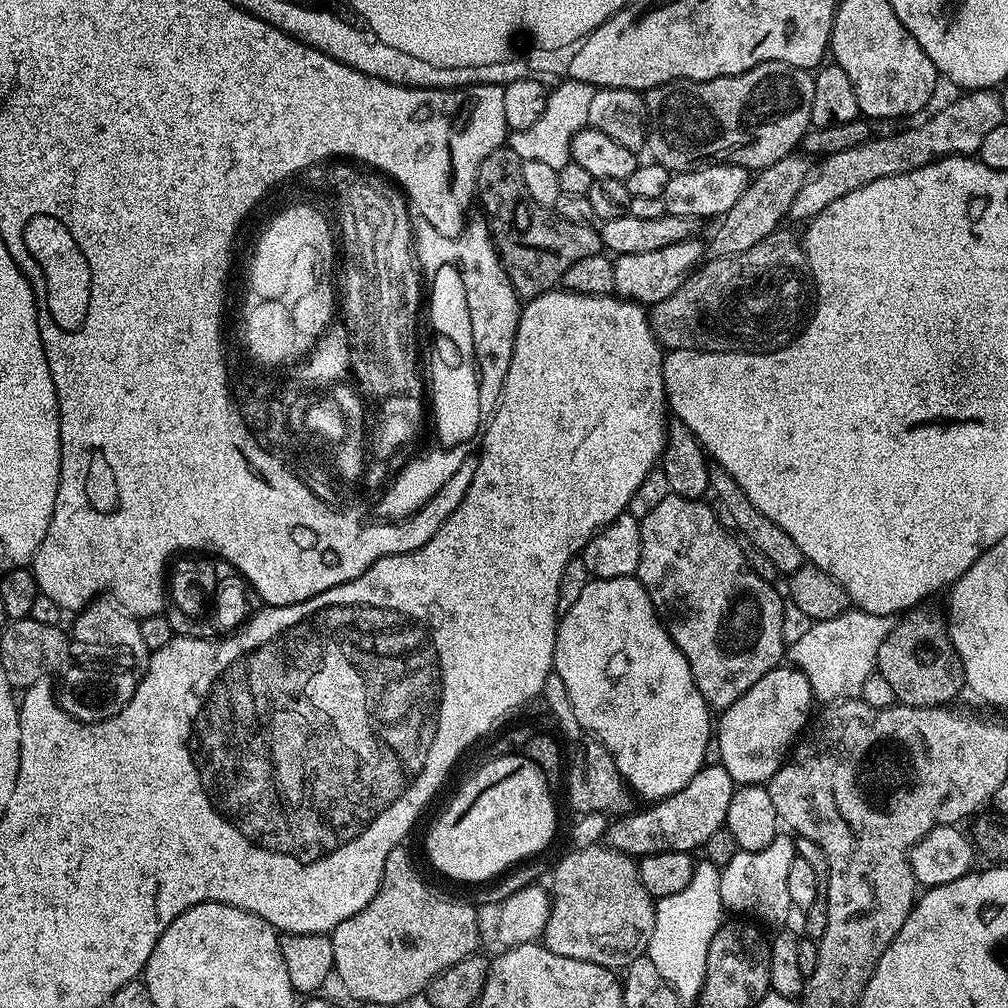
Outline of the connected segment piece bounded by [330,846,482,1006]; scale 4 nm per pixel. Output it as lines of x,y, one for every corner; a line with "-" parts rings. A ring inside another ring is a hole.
397,846
386,854
384,877
368,904
358,914
346,918
331,929
334,946
334,971
342,978
346,990
350,990
353,1001
366,1006
370,1002
382,1002
386,1006
404,1004
416,995
423,993
441,972
462,962
462,958
477,951
476,943
481,943
475,907
464,900
447,900
439,896
426,881
420,877
416,864
404,846

